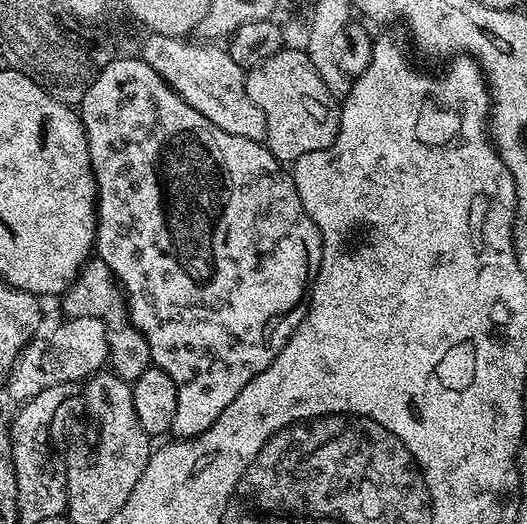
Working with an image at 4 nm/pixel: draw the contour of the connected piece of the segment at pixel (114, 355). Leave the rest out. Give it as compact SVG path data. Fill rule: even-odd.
M92 255L87 258L83 270L76 275L66 293L62 294L61 301L68 318L92 317L101 319L101 323L105 323L105 331L109 339L107 355L110 372L117 374L123 381L134 383L138 377L145 375L147 369L152 368L149 343L131 321L123 290L119 288L119 282L116 281L113 271L109 271L109 267L100 257Z

